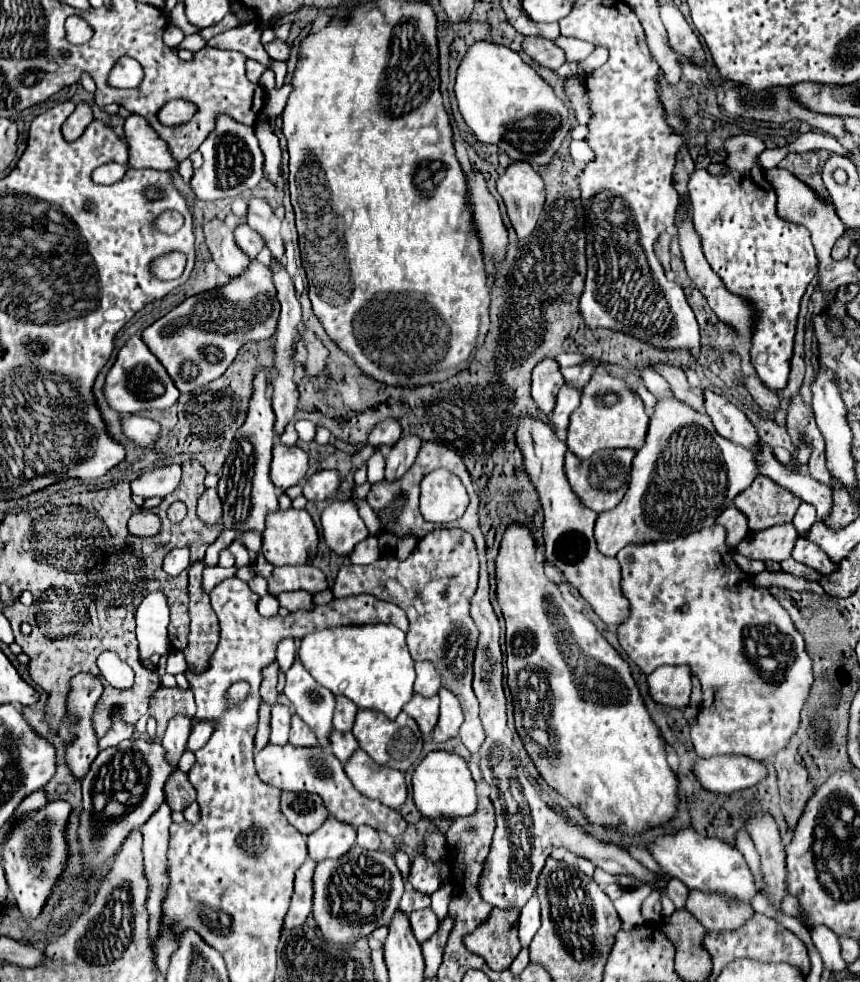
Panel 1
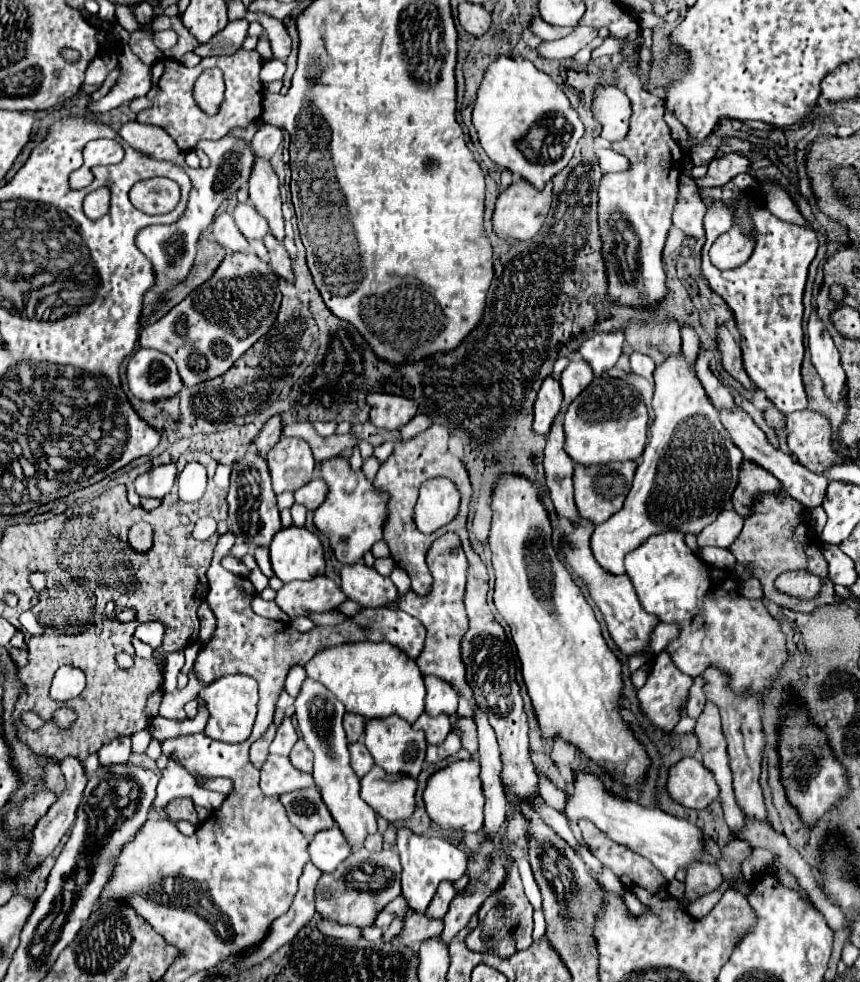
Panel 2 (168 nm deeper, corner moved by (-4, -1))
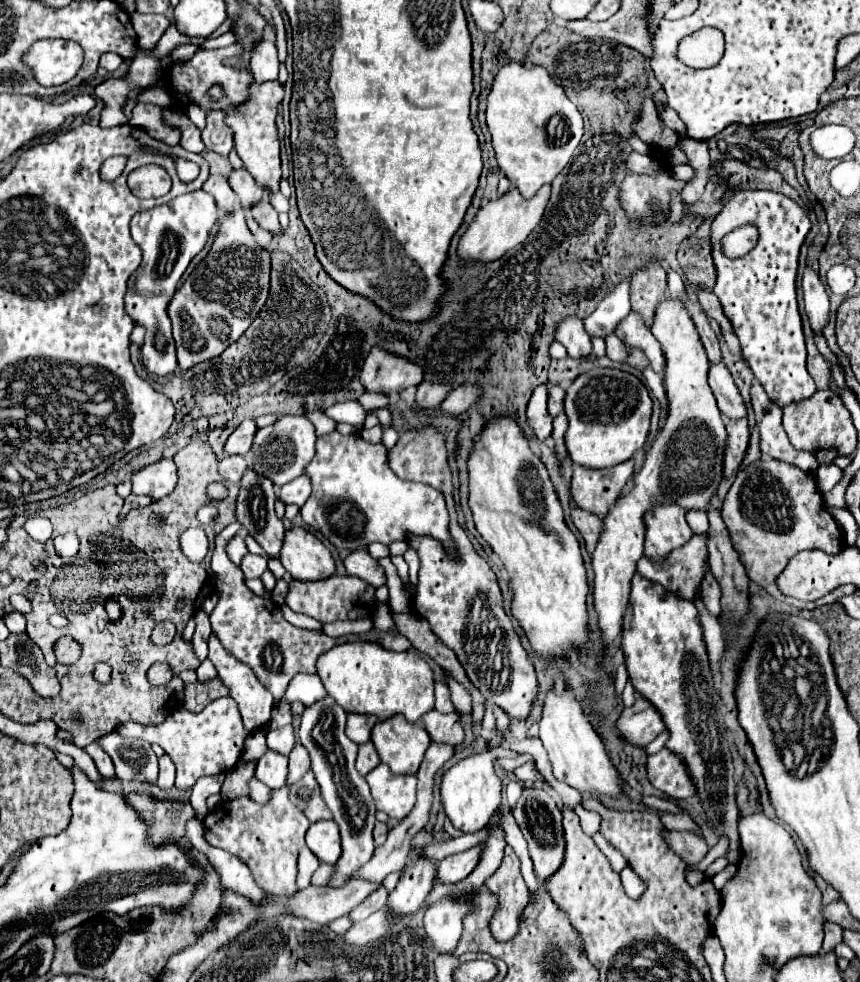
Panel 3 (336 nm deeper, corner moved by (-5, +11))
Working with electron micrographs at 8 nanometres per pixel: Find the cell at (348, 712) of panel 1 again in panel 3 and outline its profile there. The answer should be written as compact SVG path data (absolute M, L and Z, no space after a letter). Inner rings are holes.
M348 714L346 734L356 744L362 744L362 742L370 740L370 730L376 722L378 722L378 718L372 718L370 714Z

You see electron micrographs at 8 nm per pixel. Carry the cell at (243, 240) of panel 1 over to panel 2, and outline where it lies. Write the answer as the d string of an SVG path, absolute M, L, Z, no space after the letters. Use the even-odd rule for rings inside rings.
M249 202L237 204L235 210L233 210L233 218L235 218L237 228L243 232L243 236L247 240L251 240L251 238L261 240L269 232L267 220Z

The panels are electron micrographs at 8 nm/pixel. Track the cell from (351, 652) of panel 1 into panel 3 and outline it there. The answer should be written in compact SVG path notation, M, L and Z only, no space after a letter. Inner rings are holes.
M346 642L320 654L316 670L326 692L346 712L374 714L380 720L404 714L408 722L418 722L422 714L434 708L432 668L416 652L386 650L378 642Z

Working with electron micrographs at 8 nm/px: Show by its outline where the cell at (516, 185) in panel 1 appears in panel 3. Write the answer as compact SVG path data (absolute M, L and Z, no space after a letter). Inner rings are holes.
M544 184L534 198L526 200L516 188L508 190L504 196L498 200L486 202L480 212L476 214L474 222L468 226L466 234L460 238L458 244L458 254L462 258L472 258L472 260L496 260L502 254L506 254L510 248L520 244L542 220L544 208L550 198L550 184Z

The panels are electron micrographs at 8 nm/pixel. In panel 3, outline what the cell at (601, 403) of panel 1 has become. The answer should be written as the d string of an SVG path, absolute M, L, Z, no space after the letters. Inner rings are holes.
M592 368L586 374L580 374L572 386L566 390L564 398L564 412L568 416L568 432L566 432L566 448L574 464L588 466L588 468L610 468L620 462L632 458L634 450L642 448L646 442L646 434L650 430L650 414L652 414L652 400L642 384L630 372L614 370L614 368Z

